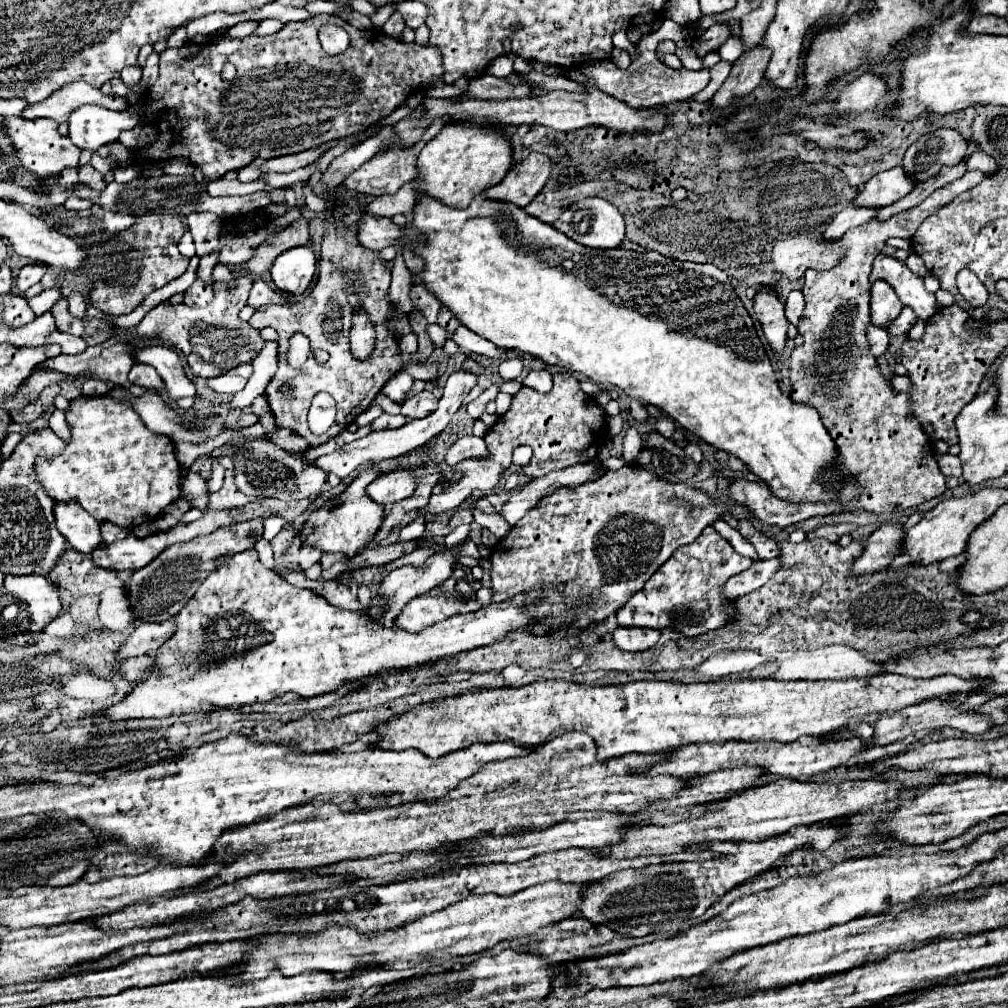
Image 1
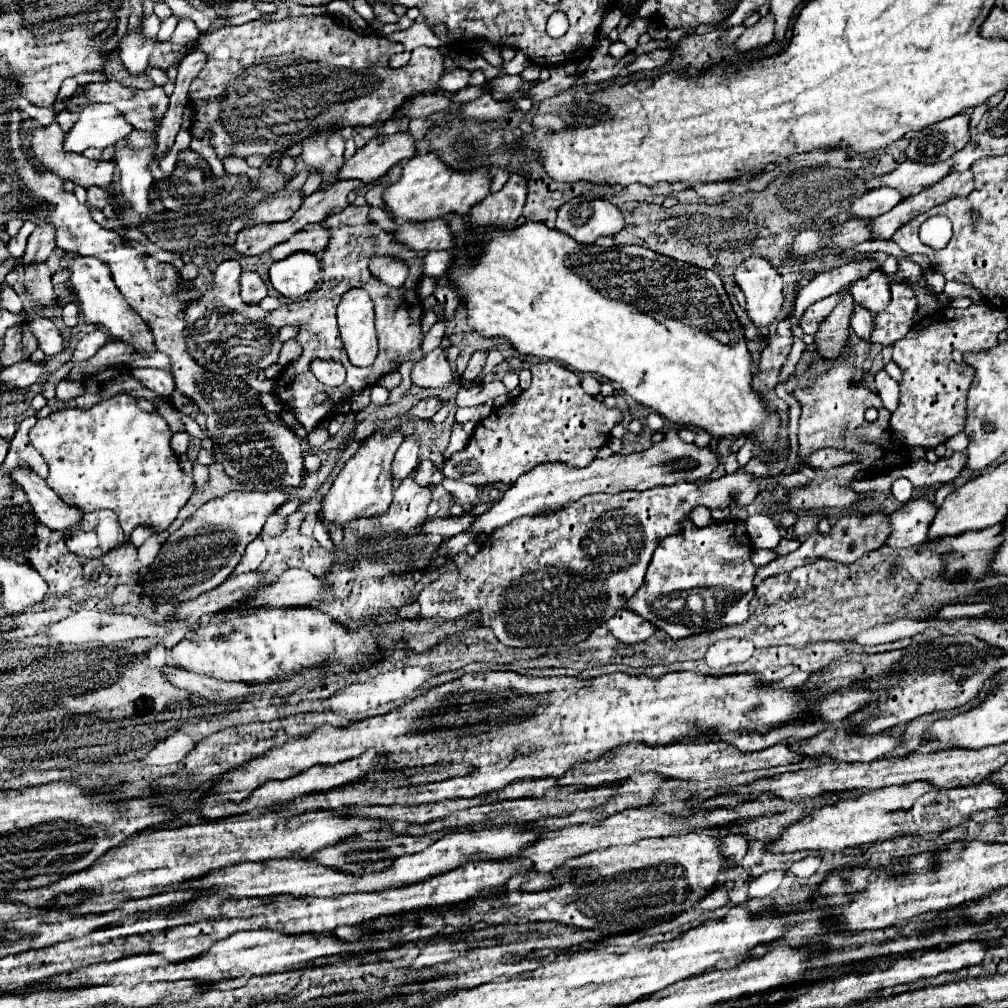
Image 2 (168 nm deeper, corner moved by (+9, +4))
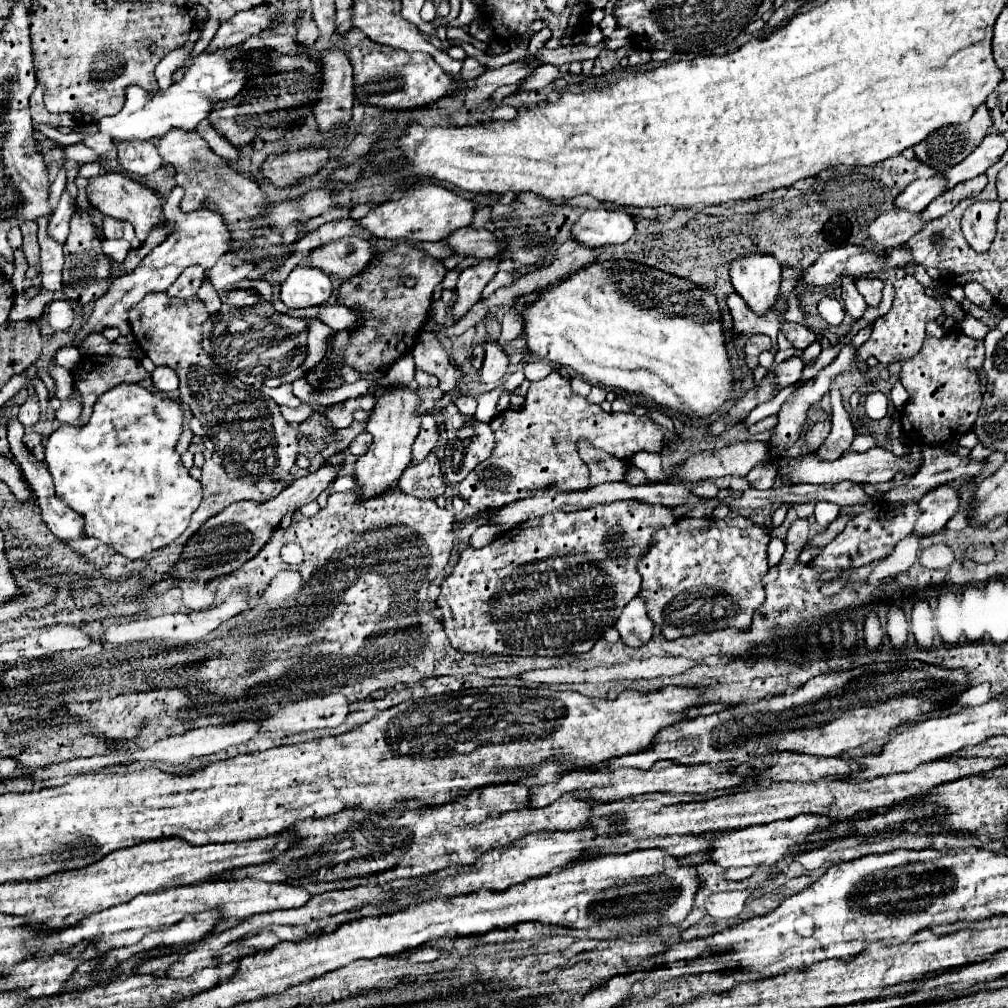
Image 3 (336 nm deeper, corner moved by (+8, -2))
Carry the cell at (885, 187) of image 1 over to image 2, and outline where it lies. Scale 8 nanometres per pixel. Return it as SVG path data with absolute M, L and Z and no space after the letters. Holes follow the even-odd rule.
M906 160L894 172L884 174L880 182L884 186L900 190L902 196L914 196L924 188L930 188L932 184L940 182L952 170L954 170L952 160L946 160L940 164L916 164L912 160Z

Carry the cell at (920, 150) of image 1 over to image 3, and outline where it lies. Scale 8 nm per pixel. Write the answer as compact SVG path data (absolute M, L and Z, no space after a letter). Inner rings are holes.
M981 104L969 122L939 128L933 134L929 134L923 142L913 146L915 156L919 162L935 170L955 166L979 146L989 126L991 126L989 108L987 104Z

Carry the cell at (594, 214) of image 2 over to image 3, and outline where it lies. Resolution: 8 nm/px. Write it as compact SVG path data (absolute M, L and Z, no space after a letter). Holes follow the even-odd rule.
M587 210L571 224L575 242L595 248L605 244L623 244L635 232L635 222L623 210Z

